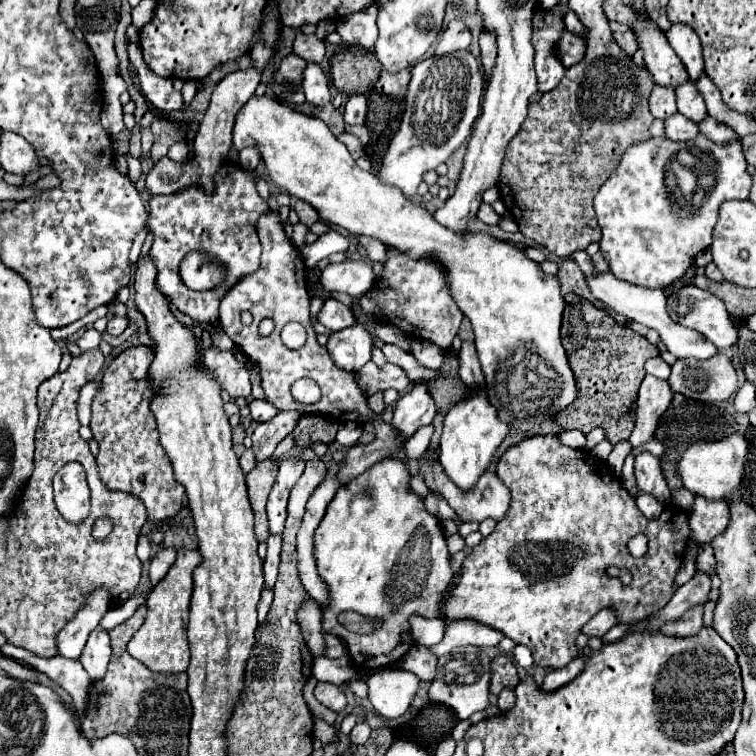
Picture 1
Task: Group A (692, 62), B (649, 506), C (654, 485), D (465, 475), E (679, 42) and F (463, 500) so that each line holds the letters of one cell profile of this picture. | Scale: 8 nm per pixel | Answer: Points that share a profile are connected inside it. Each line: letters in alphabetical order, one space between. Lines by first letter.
A E
B
C
D
F

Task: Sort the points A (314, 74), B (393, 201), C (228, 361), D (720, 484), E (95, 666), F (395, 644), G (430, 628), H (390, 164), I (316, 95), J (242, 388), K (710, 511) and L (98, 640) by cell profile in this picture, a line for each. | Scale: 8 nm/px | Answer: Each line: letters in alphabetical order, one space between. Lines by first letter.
A I
B
C J
D
E L
F
G
H
K

